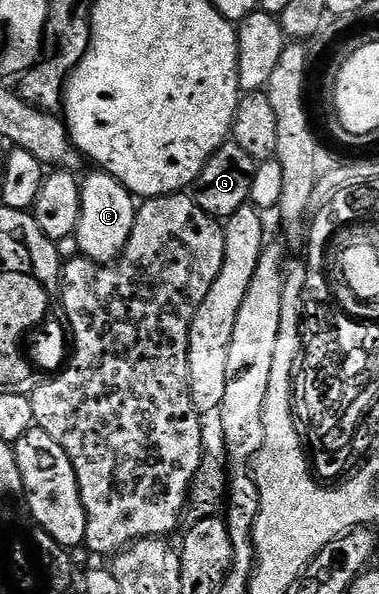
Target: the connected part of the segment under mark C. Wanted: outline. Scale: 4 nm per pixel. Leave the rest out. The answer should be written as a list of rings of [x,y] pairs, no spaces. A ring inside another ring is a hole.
[[[90,170],[81,181],[82,201],[80,202],[80,222],[76,233],[78,248],[83,257],[103,266],[114,263],[126,248],[132,234],[136,197],[114,176],[101,170]]]

